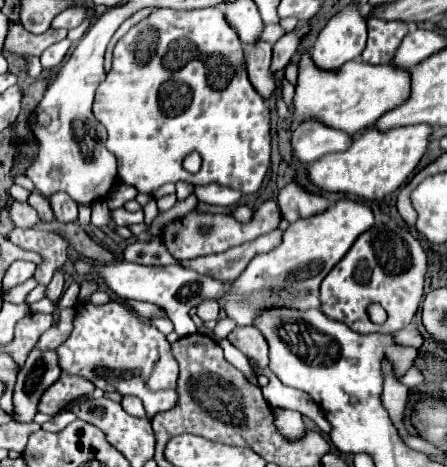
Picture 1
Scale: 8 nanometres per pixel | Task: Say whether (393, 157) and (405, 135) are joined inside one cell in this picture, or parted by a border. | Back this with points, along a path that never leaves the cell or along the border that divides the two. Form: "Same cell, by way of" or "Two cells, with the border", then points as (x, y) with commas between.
Same cell, by way of (392, 153)

